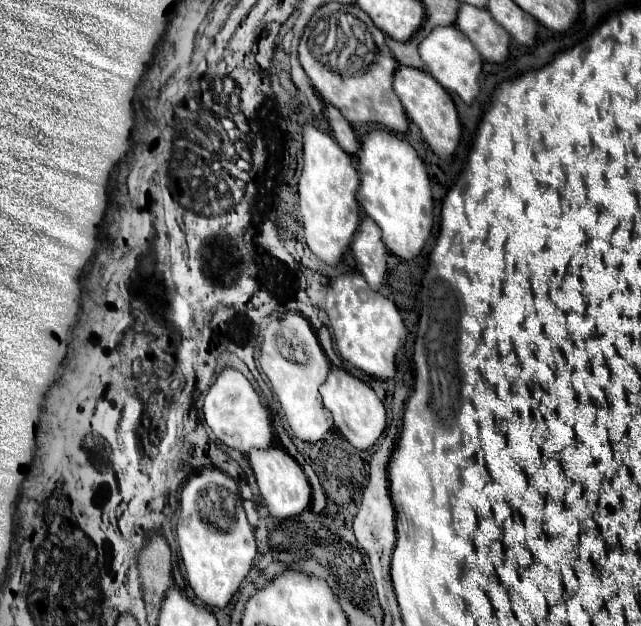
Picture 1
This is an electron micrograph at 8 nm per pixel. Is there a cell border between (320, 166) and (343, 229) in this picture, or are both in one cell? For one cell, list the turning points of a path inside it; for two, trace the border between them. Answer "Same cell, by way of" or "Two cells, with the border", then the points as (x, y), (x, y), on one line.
Same cell, by way of (334, 196)

